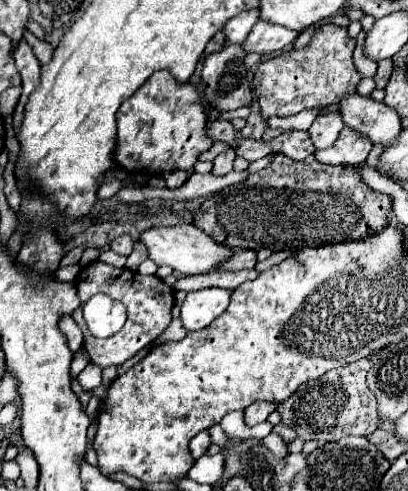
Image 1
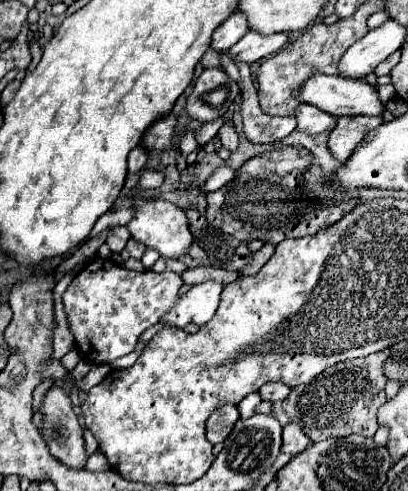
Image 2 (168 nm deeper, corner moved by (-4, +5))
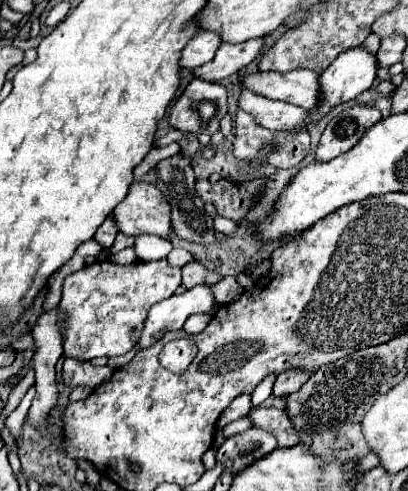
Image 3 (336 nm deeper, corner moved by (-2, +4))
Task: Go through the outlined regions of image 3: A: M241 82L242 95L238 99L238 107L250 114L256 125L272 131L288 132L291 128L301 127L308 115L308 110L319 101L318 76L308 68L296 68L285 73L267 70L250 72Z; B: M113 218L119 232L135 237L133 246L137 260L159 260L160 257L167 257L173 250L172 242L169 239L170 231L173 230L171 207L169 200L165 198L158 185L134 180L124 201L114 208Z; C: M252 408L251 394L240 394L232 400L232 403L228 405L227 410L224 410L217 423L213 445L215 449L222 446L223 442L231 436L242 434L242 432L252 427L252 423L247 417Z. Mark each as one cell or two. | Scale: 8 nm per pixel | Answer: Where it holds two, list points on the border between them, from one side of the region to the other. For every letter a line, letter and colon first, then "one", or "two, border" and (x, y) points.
A: two, border (243, 89), (248, 89), (270, 99), (298, 105), (307, 111)
B: two, border (135, 237), (139, 233), (145, 232), (169, 239)
C: two, border (246, 416), (233, 419), (221, 431), (225, 439)

